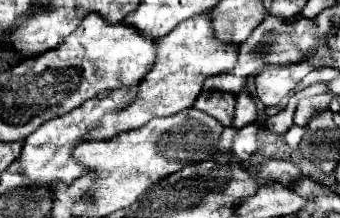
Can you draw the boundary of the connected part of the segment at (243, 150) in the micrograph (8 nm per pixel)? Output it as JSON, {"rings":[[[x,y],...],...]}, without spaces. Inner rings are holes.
{"rings":[[[250,123],[250,125],[238,129],[228,153],[238,161],[248,161],[250,155],[258,147],[258,131],[260,131],[260,123]]]}

